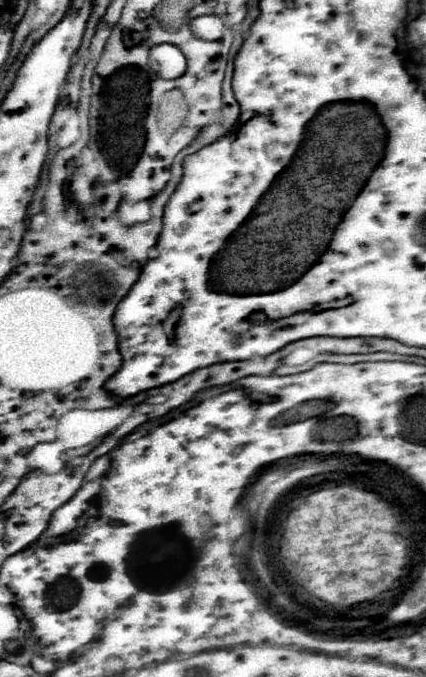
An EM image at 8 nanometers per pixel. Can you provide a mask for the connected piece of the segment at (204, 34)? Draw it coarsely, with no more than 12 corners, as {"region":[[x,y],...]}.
{"region":[[215,15],[191,21],[191,31],[203,41],[219,41],[223,23]]}

